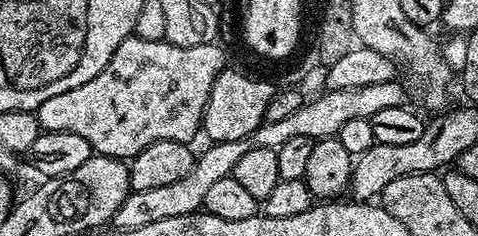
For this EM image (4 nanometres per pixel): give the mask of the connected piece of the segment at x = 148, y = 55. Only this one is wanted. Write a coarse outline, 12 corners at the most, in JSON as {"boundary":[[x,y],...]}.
{"boundary":[[127,37],[35,109],[96,155],[201,132],[213,43]]}

